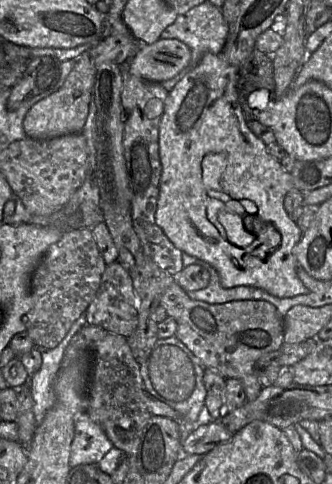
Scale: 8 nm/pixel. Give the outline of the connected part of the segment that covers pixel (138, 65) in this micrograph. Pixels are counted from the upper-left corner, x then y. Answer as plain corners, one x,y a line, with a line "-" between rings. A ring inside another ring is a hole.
177,39
140,44
126,66
130,74
155,82
174,78
192,63
191,49

